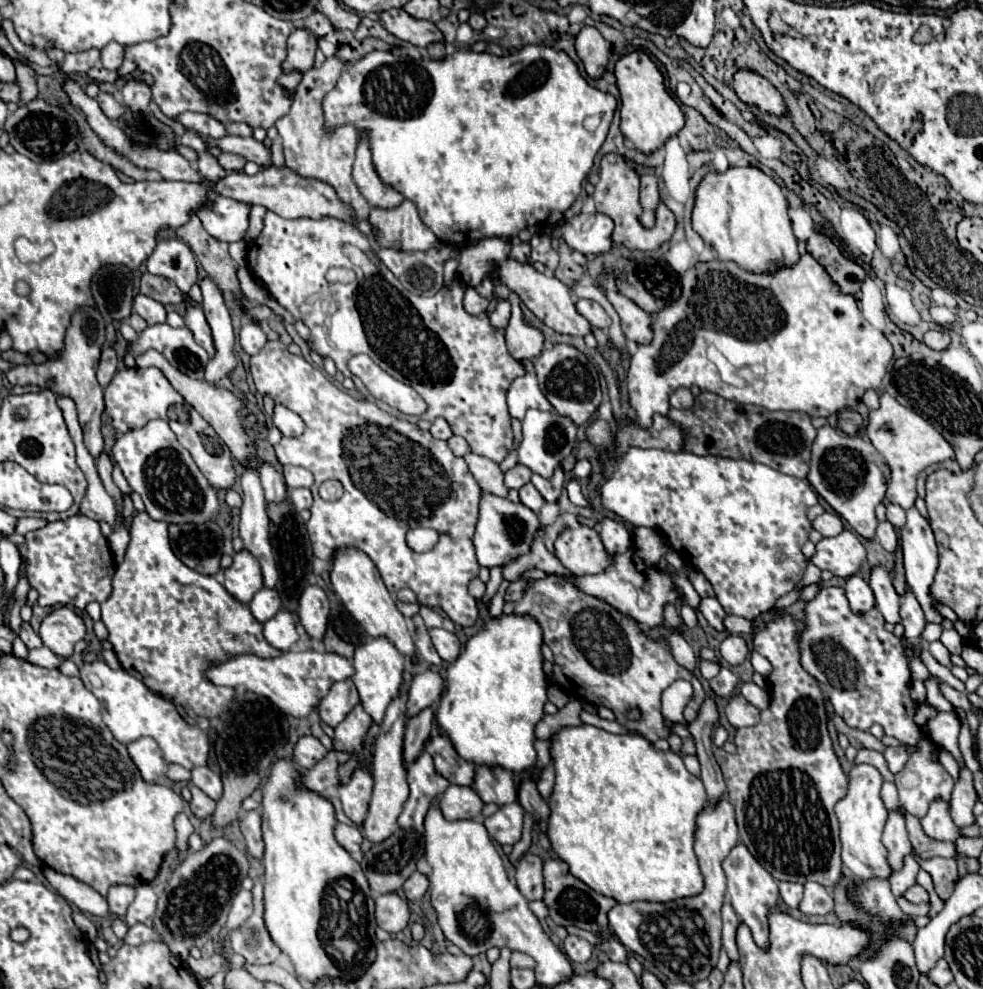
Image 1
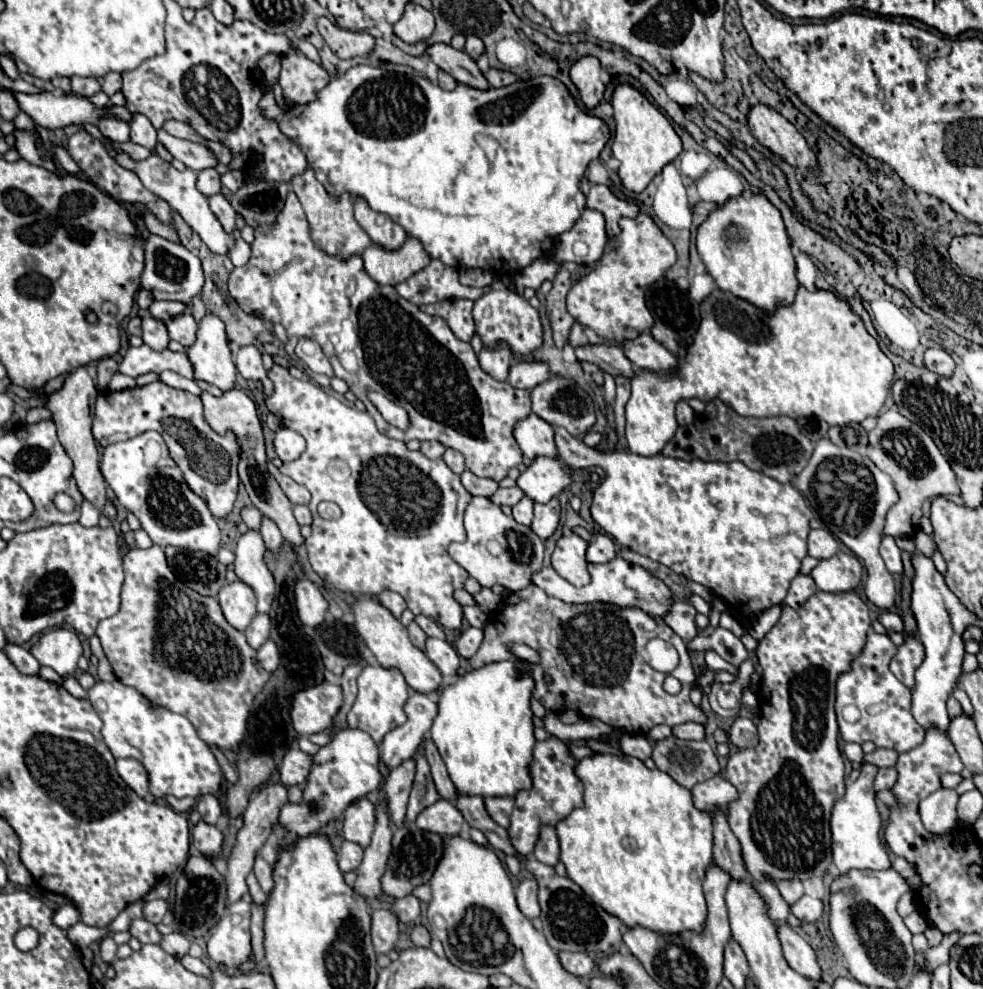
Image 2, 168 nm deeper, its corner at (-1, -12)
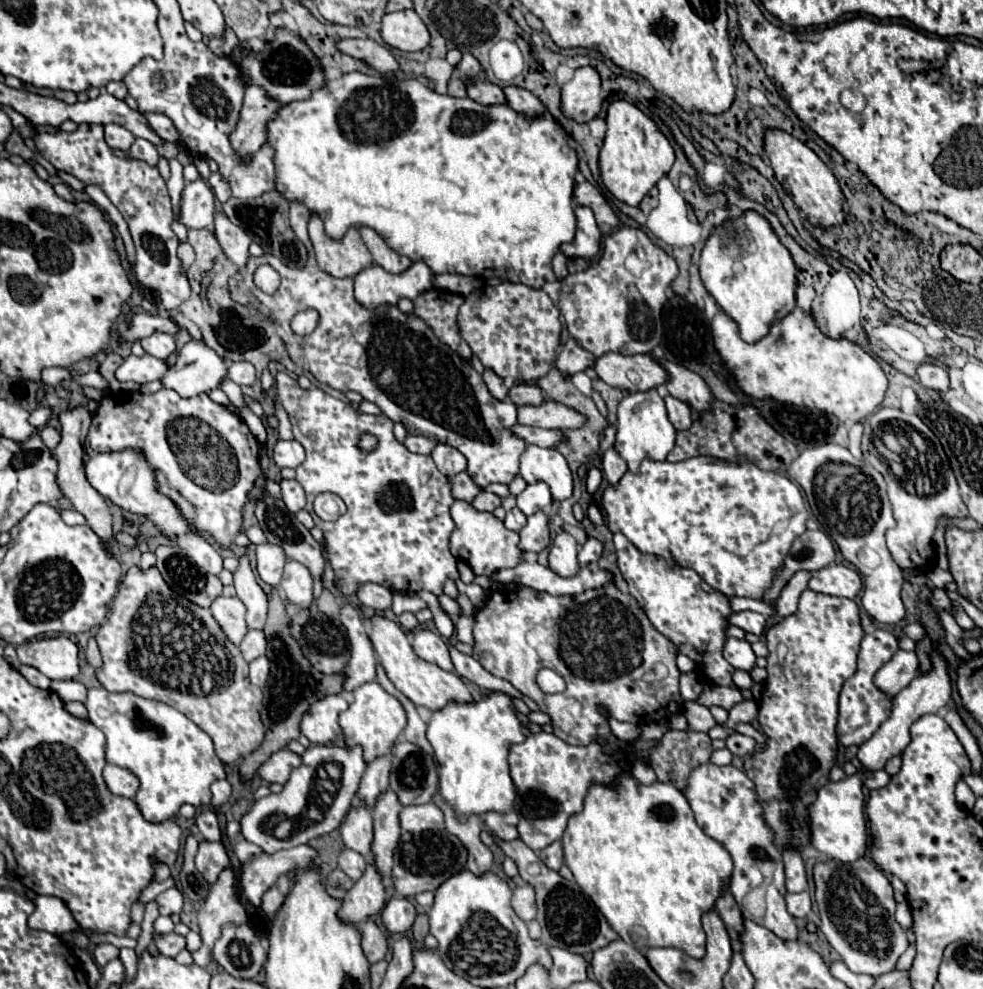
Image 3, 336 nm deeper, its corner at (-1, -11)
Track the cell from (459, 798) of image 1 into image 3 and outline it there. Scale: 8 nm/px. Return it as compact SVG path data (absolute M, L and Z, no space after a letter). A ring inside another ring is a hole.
M435 803L403 807L399 819L401 819L401 829L409 831L409 833L439 831L441 827L445 827L443 811Z

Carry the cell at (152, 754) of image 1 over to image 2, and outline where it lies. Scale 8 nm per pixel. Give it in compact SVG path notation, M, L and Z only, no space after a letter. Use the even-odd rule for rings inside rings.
M119 758L115 764L119 776L123 778L123 782L141 798L149 798L149 778L145 776L145 768L141 768L141 764L137 764L137 760L133 758Z

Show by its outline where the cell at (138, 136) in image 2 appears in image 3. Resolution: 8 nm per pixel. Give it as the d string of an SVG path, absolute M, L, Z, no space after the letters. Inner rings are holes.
M135 139L135 143L131 145L129 151L131 151L129 157L143 159L143 161L147 161L149 165L157 165L157 159L159 159L157 147L155 147L153 143L149 143L147 139Z

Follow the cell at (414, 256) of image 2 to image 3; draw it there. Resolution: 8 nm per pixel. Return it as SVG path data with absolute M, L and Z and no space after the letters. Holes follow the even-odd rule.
M413 261L401 275L381 271L377 263L355 275L355 297L361 305L371 309L383 303L397 303L401 297L415 299L431 287L431 271L425 261Z

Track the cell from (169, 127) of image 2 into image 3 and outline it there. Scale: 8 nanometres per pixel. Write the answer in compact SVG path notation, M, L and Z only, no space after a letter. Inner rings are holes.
M147 113L145 115L151 129L163 137L165 141L173 141L173 143L179 143L181 141L181 135L177 135L177 127L173 127L173 121L167 117L167 115L161 115L161 113Z

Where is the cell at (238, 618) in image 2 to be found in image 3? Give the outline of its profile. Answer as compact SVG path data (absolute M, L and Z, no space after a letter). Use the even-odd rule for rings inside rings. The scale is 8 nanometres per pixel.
M219 595L213 601L213 605L211 605L211 613L217 619L217 623L221 625L221 629L227 633L227 637L235 645L239 645L241 639L247 633L247 627L245 627L245 605L241 603L241 599Z

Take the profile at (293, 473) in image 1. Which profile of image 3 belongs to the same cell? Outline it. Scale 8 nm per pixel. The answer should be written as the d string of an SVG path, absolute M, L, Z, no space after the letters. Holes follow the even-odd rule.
M283 479L281 481L281 495L291 513L297 513L305 507L305 491L295 479Z

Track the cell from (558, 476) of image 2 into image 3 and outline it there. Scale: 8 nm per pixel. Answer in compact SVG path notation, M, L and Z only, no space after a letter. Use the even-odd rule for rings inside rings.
M531 483L525 487L523 493L517 495L517 507L525 515L533 515L537 511L549 511L553 497L549 495L547 483Z

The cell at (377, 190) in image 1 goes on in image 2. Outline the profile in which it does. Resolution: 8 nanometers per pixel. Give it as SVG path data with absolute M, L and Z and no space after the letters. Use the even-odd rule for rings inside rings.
M355 200L355 220L369 234L371 242L385 250L397 250L405 242L405 232L401 232L401 228L397 228L389 216L381 216L371 208L365 208L361 200Z

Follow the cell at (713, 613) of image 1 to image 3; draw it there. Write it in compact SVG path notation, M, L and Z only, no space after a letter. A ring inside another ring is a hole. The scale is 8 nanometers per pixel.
M729 637L725 641L723 655L725 655L725 661L731 663L735 669L749 671L755 665L755 653L751 651L751 645L747 641L743 641L743 639Z

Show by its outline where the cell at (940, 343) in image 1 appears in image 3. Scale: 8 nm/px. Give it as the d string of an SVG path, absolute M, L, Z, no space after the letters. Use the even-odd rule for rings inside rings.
M923 363L917 369L917 379L921 381L921 385L925 385L929 389L947 391L947 387L949 387L947 371L941 365L937 365L937 363Z

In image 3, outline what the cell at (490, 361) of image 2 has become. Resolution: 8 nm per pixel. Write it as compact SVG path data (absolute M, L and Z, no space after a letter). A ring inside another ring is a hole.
M485 369L483 371L483 381L485 381L485 385L489 387L489 391L491 391L491 395L493 397L497 397L497 399L505 399L507 397L507 383L505 383L505 379L501 379L499 375L493 375L493 371L489 371L489 369Z

